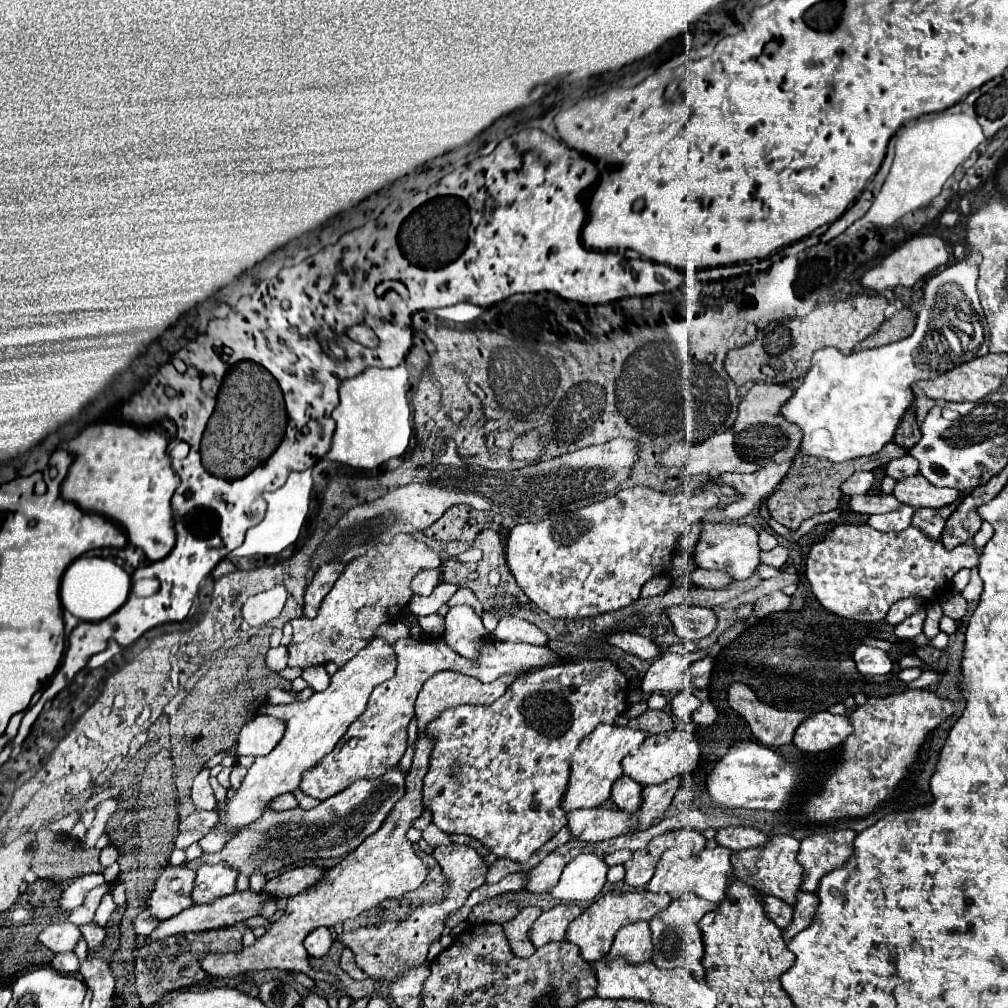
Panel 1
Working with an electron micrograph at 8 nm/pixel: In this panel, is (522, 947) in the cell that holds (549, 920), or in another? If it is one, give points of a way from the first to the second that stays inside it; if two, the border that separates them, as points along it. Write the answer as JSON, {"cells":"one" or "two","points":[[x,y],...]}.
{"cells":"two","points":[[537,948],[530,941],[529,934],[530,930],[532,930],[532,925],[534,925],[536,919],[543,912]]}

